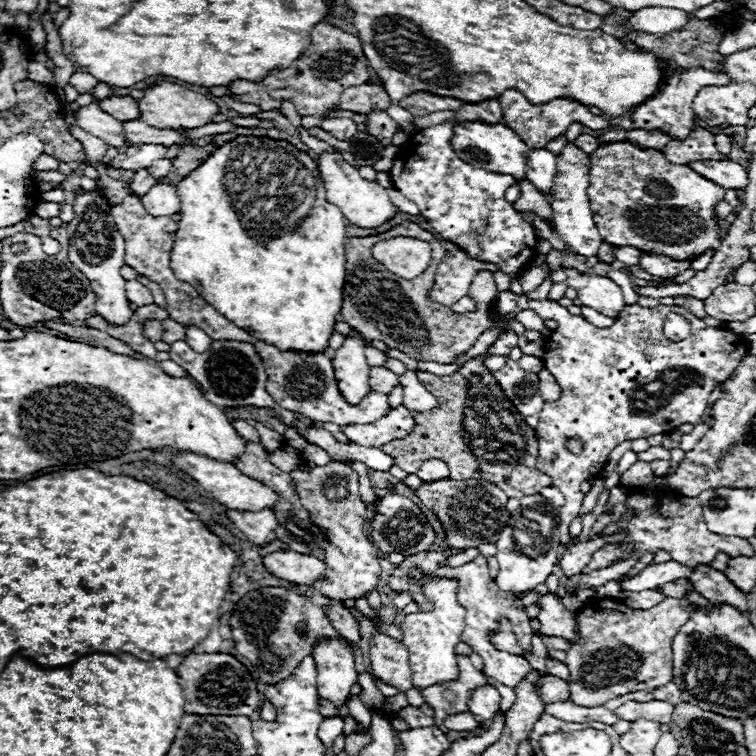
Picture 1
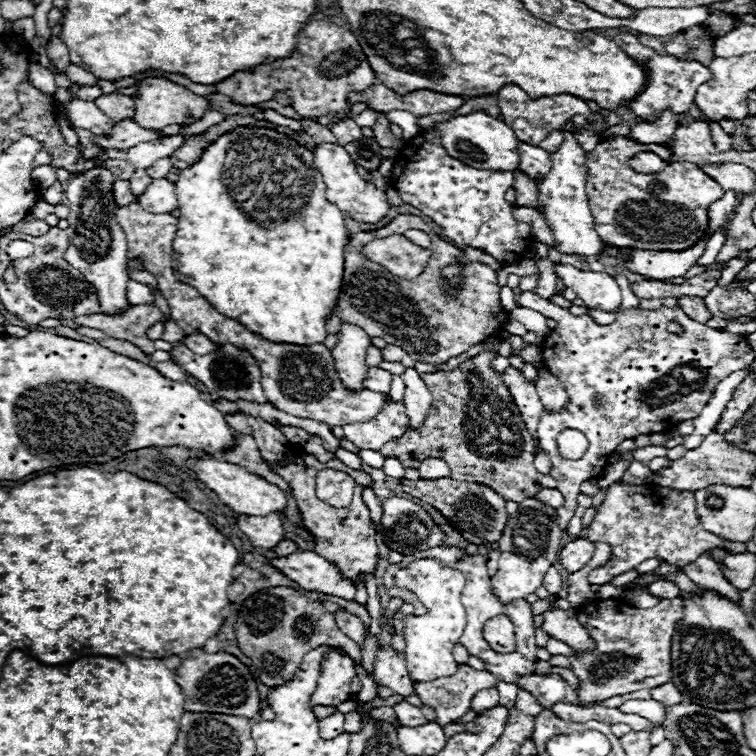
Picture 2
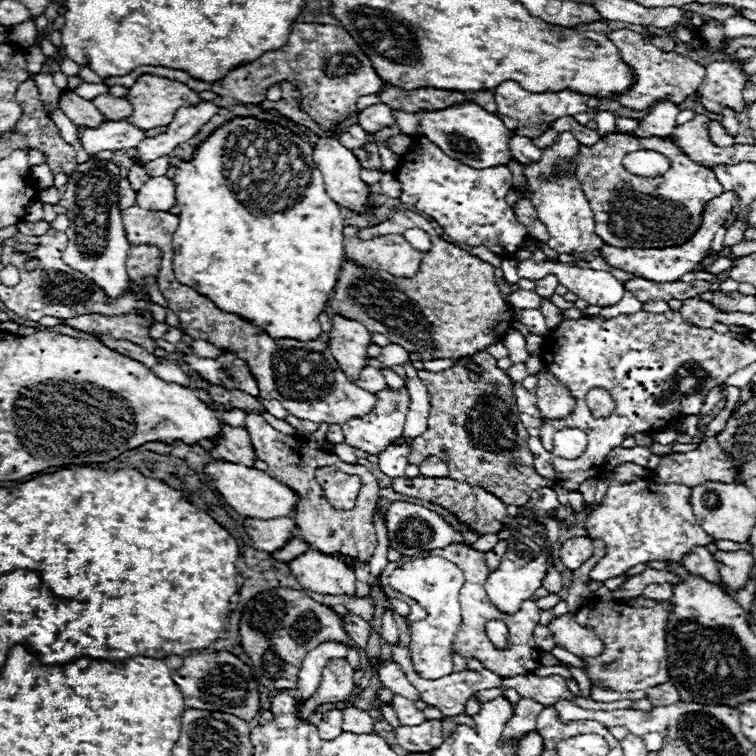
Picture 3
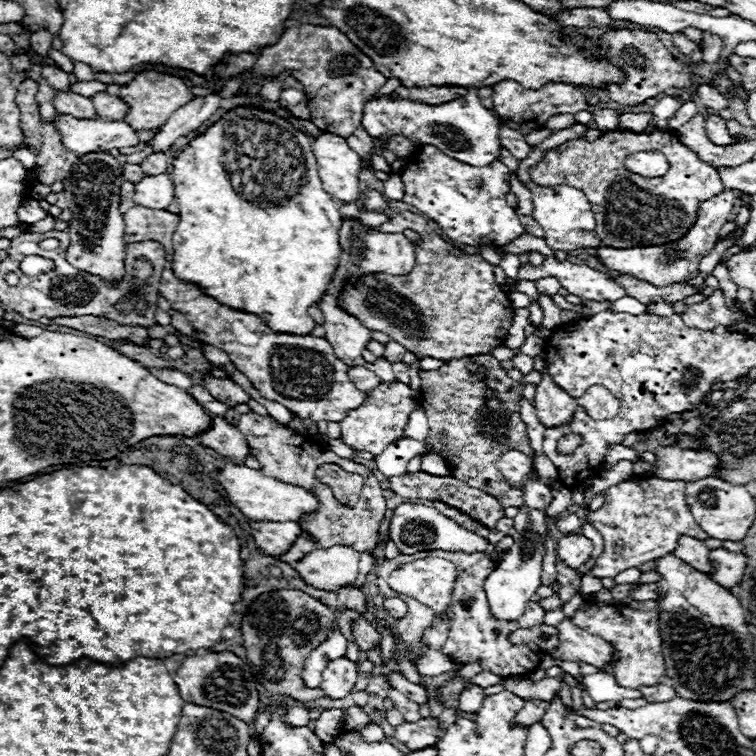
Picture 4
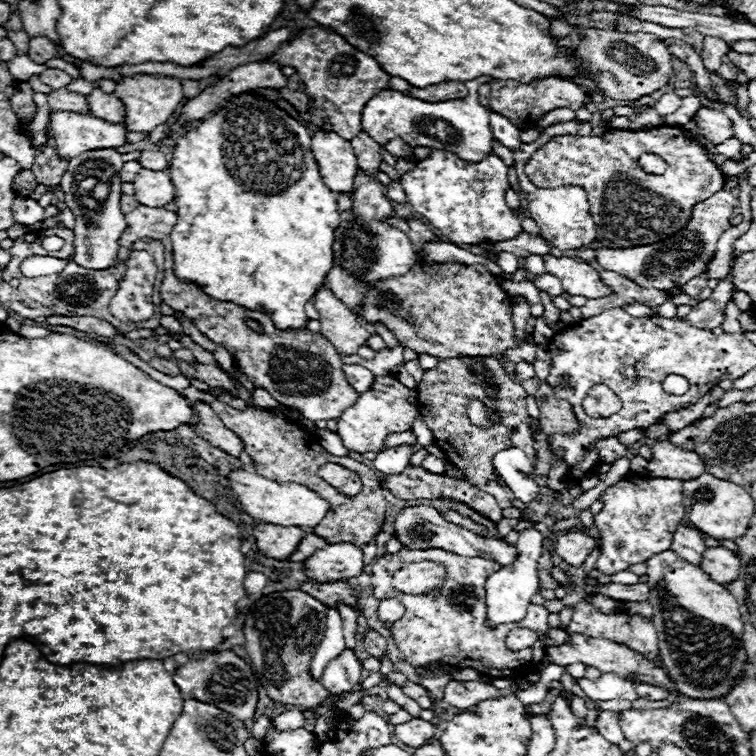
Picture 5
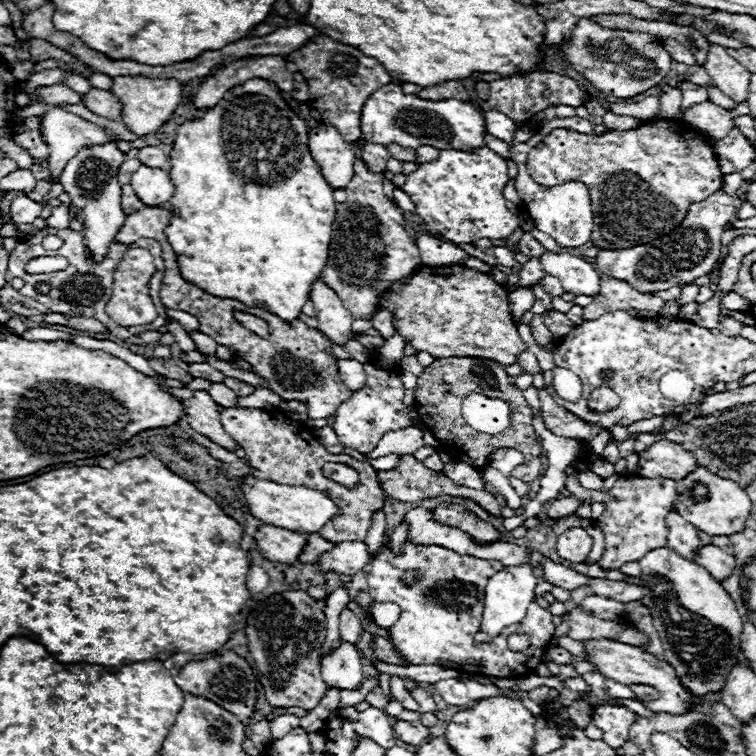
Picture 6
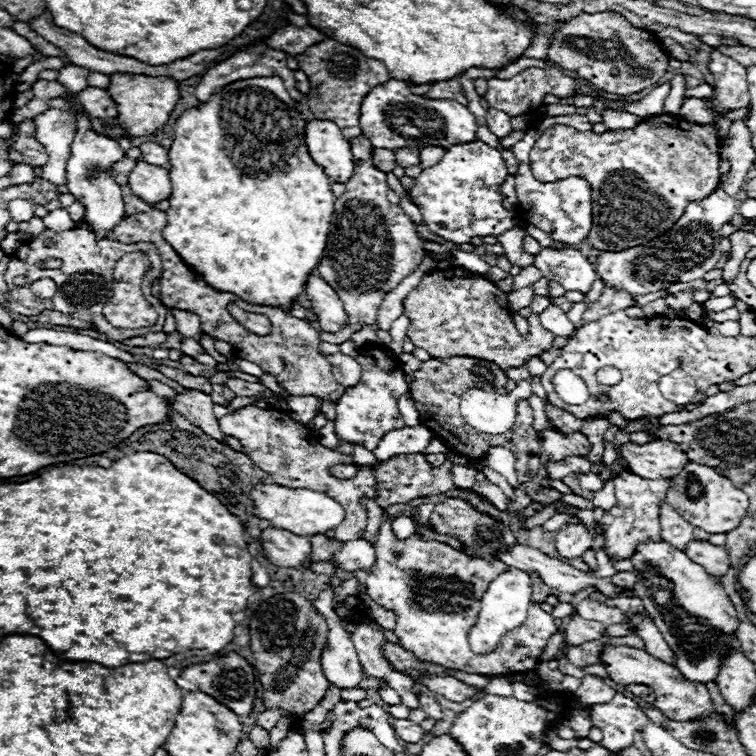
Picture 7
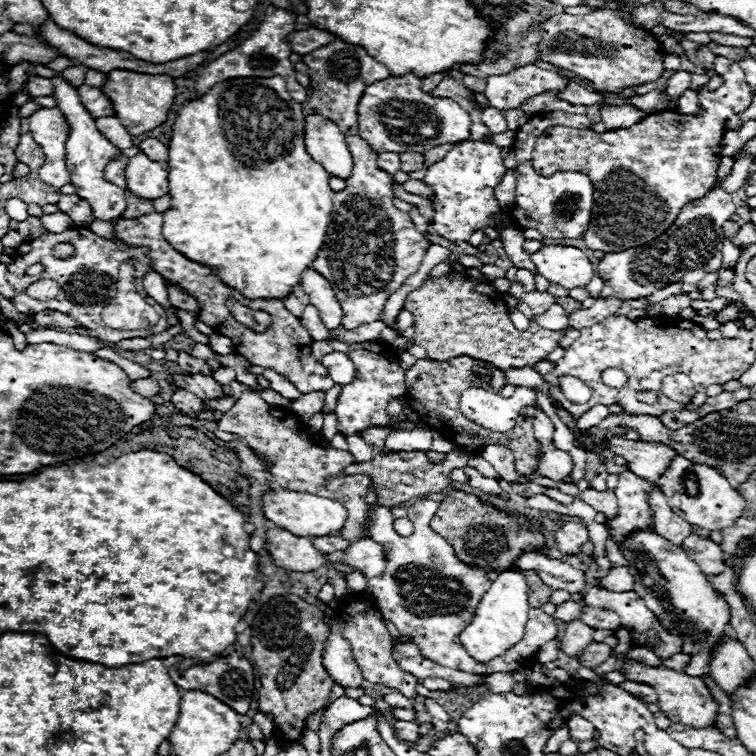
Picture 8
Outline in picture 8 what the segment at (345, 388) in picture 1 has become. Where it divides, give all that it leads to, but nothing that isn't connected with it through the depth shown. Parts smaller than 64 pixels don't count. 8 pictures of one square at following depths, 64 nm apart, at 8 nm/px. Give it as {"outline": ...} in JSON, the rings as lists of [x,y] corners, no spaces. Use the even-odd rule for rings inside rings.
{"outline":[[[308,268],[302,272],[302,280],[300,280],[304,292],[310,298],[310,304],[320,312],[320,320],[328,330],[340,328],[342,326],[342,306],[336,300],[336,294],[330,286],[330,282],[320,276],[314,268]]]}

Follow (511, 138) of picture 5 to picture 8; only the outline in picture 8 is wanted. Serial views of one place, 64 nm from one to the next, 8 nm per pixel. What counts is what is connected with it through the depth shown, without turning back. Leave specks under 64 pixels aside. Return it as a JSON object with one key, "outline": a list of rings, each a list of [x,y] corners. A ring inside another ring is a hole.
{"outline":[[[486,108],[482,112],[482,122],[488,126],[488,130],[492,134],[502,134],[502,132],[508,130],[508,124],[506,124],[504,114],[500,110],[496,110],[496,108]]]}

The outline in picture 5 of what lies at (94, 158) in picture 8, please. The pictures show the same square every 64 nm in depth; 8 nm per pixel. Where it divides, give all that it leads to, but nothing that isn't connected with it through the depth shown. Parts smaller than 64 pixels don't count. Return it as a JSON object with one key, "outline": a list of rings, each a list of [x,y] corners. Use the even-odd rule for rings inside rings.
{"outline":[[[90,150],[70,160],[66,174],[62,176],[62,190],[66,194],[66,204],[76,216],[74,226],[74,254],[70,256],[72,262],[76,262],[82,268],[92,270],[104,270],[116,264],[118,256],[118,240],[120,234],[126,228],[124,214],[120,212],[120,168],[122,168],[122,156],[112,150]]]}

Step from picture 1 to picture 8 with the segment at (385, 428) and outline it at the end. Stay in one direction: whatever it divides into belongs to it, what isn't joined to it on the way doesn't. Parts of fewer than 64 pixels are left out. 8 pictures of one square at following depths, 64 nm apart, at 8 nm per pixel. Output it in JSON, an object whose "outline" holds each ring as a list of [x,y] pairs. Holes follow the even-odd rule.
{"outline":[[[372,340],[372,342],[364,342],[364,344],[352,344],[350,360],[354,362],[358,374],[354,378],[352,384],[342,386],[342,392],[338,396],[338,404],[336,404],[336,418],[338,418],[338,432],[348,436],[348,434],[362,434],[364,430],[372,428],[372,426],[388,426],[388,424],[396,424],[398,420],[388,416],[386,406],[390,402],[390,398],[398,398],[404,396],[406,392],[406,374],[398,364],[398,356],[390,354],[388,346],[384,342]]]}

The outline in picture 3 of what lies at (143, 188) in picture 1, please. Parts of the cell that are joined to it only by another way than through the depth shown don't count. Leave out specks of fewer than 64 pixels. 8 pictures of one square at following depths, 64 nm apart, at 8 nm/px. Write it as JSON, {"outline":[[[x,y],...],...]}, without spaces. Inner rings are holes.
{"outline":[[[132,166],[132,168],[130,168],[130,174],[128,174],[128,180],[130,180],[132,188],[138,192],[138,190],[142,188],[142,184],[150,180],[150,176],[144,172],[142,166]]]}

